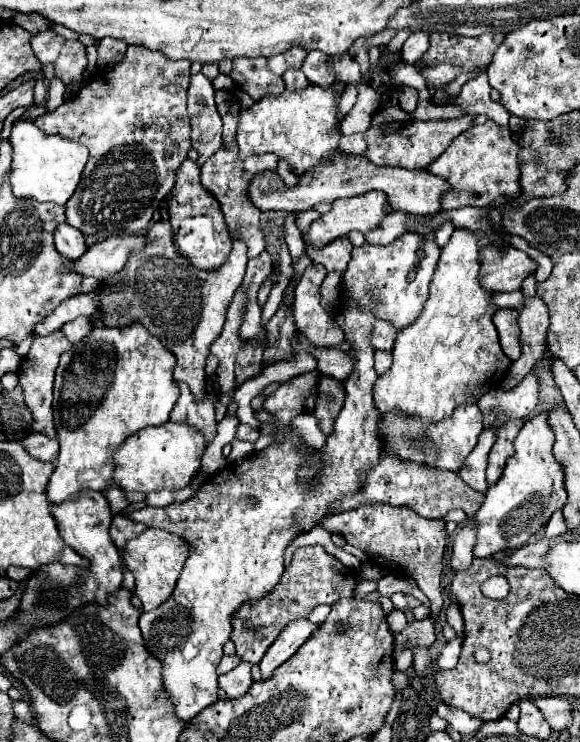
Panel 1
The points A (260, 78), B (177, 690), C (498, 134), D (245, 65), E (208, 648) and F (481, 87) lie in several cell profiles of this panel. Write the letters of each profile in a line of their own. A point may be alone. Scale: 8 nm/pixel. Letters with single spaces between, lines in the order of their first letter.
A D
B E
C
F

